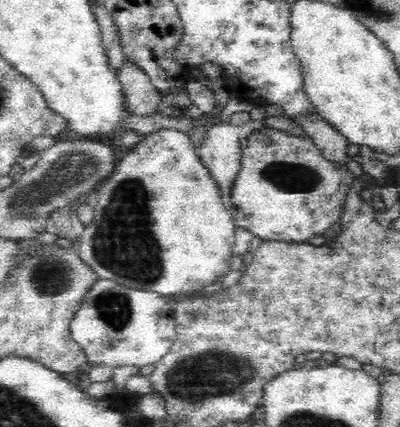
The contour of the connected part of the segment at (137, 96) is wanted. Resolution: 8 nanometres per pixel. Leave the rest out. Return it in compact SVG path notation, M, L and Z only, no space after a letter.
M127 57L117 70L120 79L122 79L127 99L130 99L130 110L138 116L156 112L163 100L164 92L152 85L150 76L146 71Z

